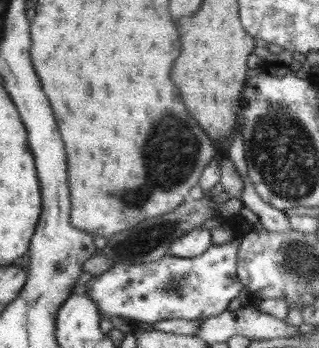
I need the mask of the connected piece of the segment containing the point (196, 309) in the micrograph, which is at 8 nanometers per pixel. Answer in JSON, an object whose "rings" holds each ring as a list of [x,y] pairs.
{"rings":[[[240,241],[211,245],[202,255],[192,258],[168,255],[156,261],[136,265],[113,264],[110,269],[94,276],[85,283],[79,293],[85,293],[98,304],[100,316],[119,317],[130,322],[156,324],[159,320],[206,319],[228,309],[230,301],[242,291],[242,282],[237,276],[237,251]]]}

